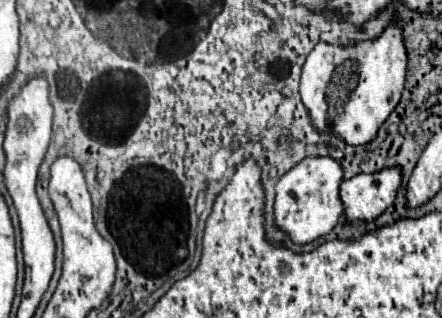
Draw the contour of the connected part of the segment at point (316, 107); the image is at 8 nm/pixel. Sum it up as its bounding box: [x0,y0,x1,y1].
[301,22,407,144]

